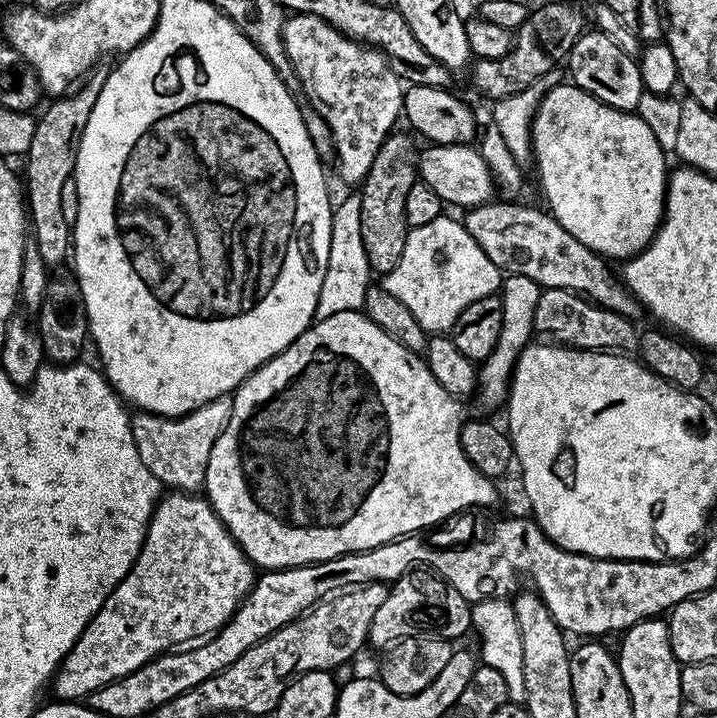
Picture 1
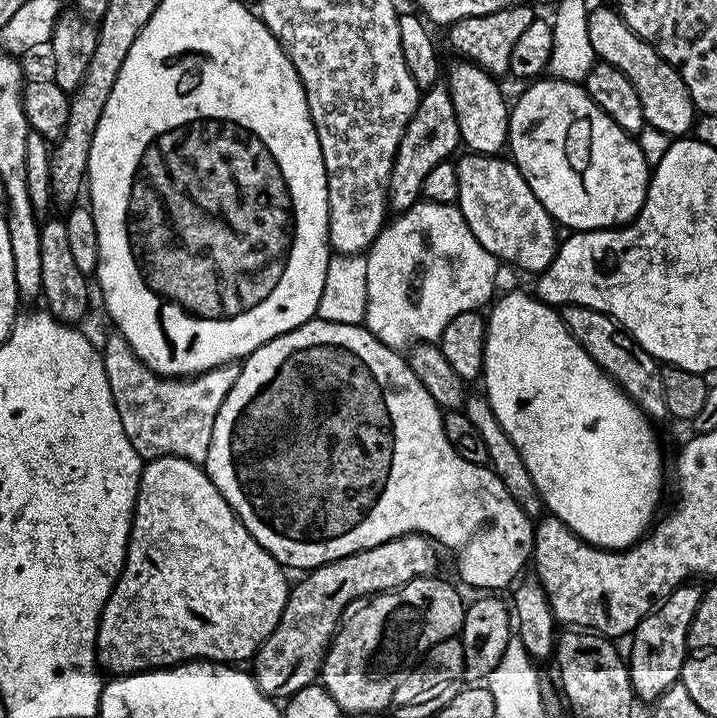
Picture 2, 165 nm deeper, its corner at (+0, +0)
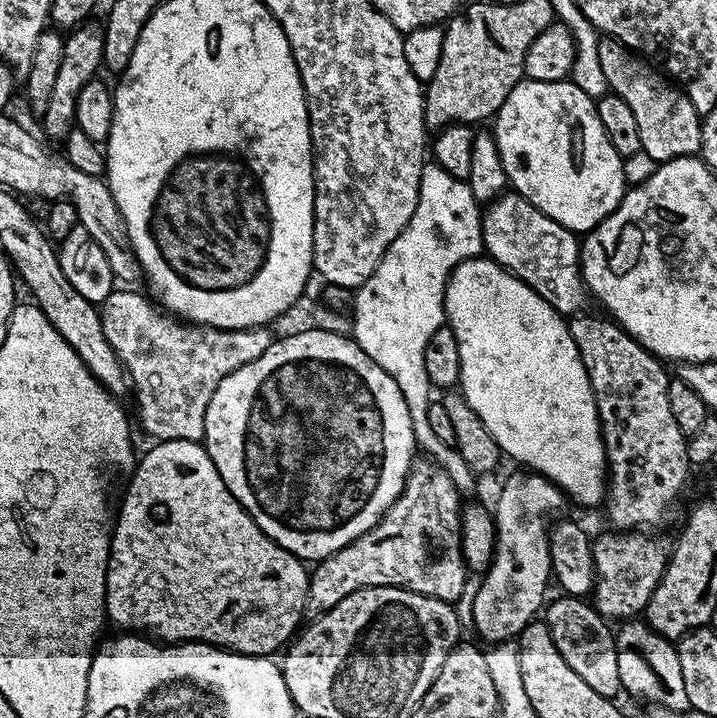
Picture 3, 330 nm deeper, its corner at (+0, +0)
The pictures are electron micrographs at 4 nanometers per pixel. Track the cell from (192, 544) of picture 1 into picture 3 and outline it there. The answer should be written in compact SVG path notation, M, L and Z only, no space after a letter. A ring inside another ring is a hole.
M162 440L151 446L153 448L141 460L139 457L138 463L131 469L132 477L128 480L124 501L120 504L120 512L118 508L114 516L114 527L111 529L112 549L108 552L108 577L104 595L107 623L109 625L112 623L121 633L143 634L165 646L169 644L211 644L229 652L241 652L244 656L271 657L276 654L272 652L278 651L279 653L297 635L301 627L300 619L305 619L306 616L310 572L305 561L282 550L282 546L274 543L256 525L252 515L236 501L234 494L230 494L226 482L222 482L222 474L218 474L203 443L194 440Z

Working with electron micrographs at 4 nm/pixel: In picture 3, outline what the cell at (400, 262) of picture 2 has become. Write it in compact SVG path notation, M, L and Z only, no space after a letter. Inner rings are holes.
M428 162L422 170L418 206L410 222L402 230L402 234L398 234L398 238L390 242L374 274L370 274L370 278L366 278L364 285L354 292L356 314L354 313L354 323L351 325L351 335L357 346L366 350L366 354L370 354L370 358L374 358L374 362L378 362L378 366L382 366L382 370L386 370L386 374L390 374L390 378L398 382L398 390L402 390L402 398L406 398L406 410L410 410L410 422L414 426L417 449L425 457L431 458L460 490L471 486L474 474L466 466L466 462L462 462L462 454L458 454L453 445L441 442L430 427L430 406L434 403L434 396L431 396L428 391L433 391L434 386L428 381L424 355L426 342L430 342L430 334L434 334L434 330L445 327L444 295L453 270L462 262L477 259L483 252L482 208L474 198L468 181L454 178L446 174L442 166L438 166L435 162Z

